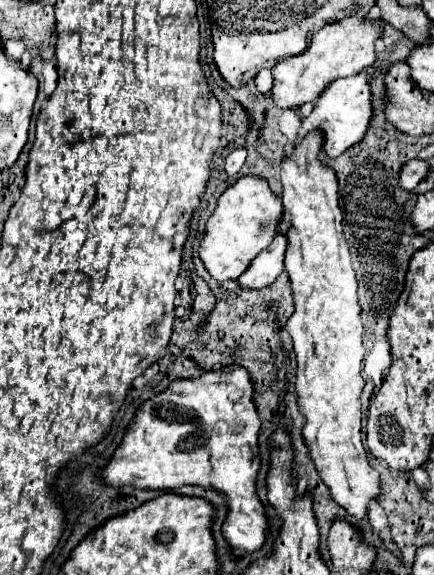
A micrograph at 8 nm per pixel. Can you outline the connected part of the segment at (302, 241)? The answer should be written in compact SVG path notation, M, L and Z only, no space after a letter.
M311 131L299 145L293 147L291 157L283 159L281 165L281 183L283 183L283 207L285 217L291 221L291 231L287 235L287 253L285 253L285 271L289 273L291 293L295 311L289 317L285 329L293 337L295 355L297 355L297 405L305 417L303 441L309 449L309 457L319 471L321 481L329 487L333 501L341 505L351 517L363 521L369 513L369 503L379 501L381 497L381 479L379 473L369 465L365 447L361 443L361 361L365 355L361 343L361 307L357 303L357 277L351 267L349 245L343 237L343 213L339 209L337 195L337 177L333 169L325 167L317 155L321 153L323 135Z

